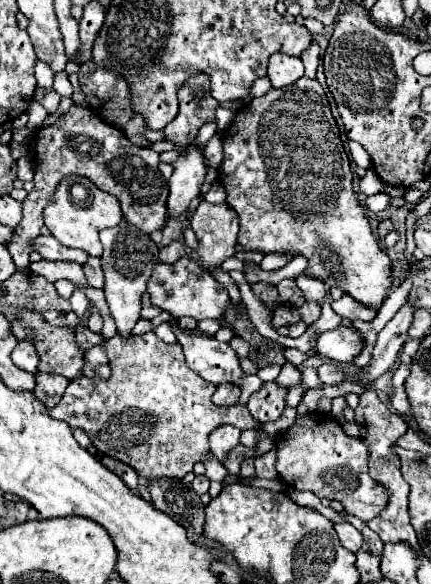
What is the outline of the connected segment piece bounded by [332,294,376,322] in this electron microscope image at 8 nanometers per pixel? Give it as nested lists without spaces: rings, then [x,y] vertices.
[[[344,294],[340,300],[332,302],[332,308],[338,316],[346,318],[346,320],[362,320],[362,322],[370,322],[376,312],[370,308],[364,308],[362,304],[356,304],[356,300],[352,300],[348,294]]]

